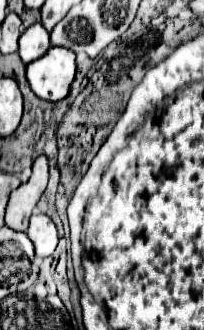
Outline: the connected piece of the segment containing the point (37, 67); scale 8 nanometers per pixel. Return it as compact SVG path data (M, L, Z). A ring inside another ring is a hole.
M52 45L44 57L26 67L26 77L32 91L46 101L60 101L68 95L76 73L74 51Z

